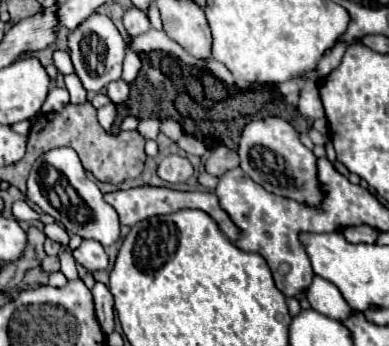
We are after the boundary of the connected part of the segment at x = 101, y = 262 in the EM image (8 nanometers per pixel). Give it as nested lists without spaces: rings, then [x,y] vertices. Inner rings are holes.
[[[82,241],[82,245],[74,251],[74,259],[84,265],[89,272],[106,269],[108,267],[108,255],[104,247],[96,241]]]

